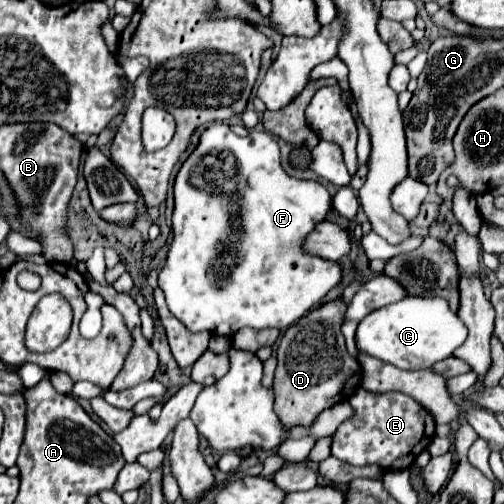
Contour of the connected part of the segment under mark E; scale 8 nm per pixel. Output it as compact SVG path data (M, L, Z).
M357 389L349 399L355 415L339 425L333 435L331 455L351 465L381 465L383 469L407 469L415 457L429 447L435 437L433 417L411 397L403 393L371 393Z

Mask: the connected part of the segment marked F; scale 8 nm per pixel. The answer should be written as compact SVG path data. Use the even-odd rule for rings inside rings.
M227 123L211 125L201 135L197 149L187 157L175 179L173 241L169 243L167 263L159 273L159 287L167 297L171 313L191 333L207 331L225 339L231 339L243 327L275 327L283 331L299 321L333 287L341 283L341 267L337 261L311 255L303 249L305 239L315 229L315 225L325 221L329 207L331 193L325 185L311 179L297 179L285 173L279 159L279 145L271 133L253 129L247 137L237 137ZM227 205L233 213L235 233L239 215L243 215L243 235L235 239L235 253L239 255L239 263L235 265L229 265L229 245L233 243L223 241L227 235L231 235L231 215L227 215Z

